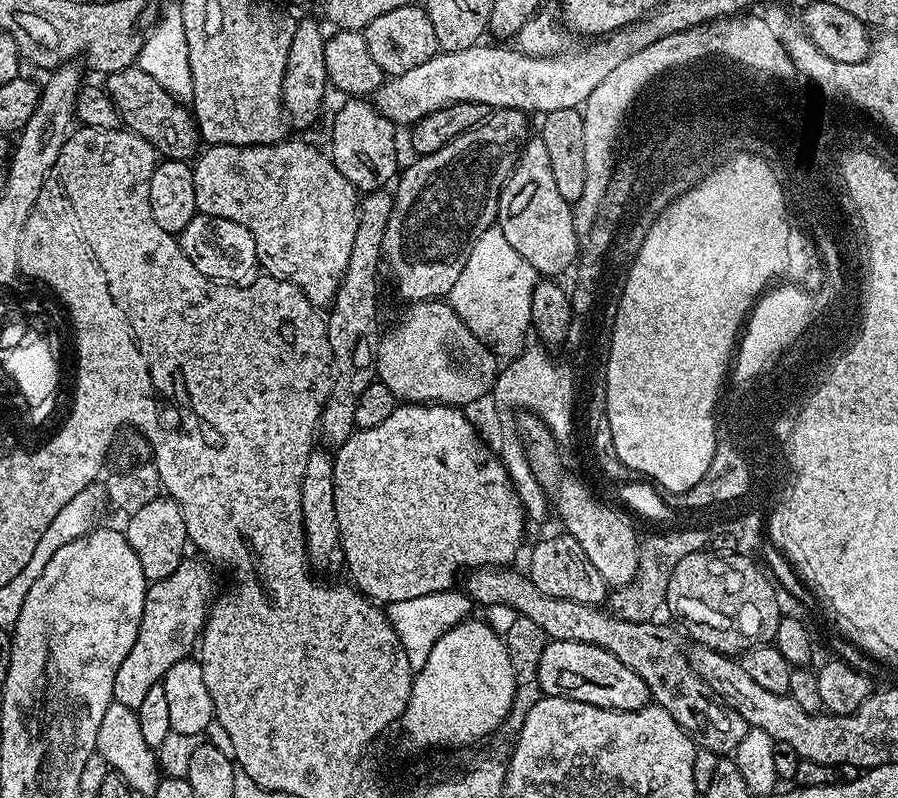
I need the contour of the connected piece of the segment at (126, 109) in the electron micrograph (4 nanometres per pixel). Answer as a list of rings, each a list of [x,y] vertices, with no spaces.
[[[133,66],[126,70],[107,73],[106,91],[118,110],[123,127],[150,142],[161,157],[169,160],[191,161],[197,155],[202,141],[196,126],[196,117],[176,97],[158,86],[146,70]]]

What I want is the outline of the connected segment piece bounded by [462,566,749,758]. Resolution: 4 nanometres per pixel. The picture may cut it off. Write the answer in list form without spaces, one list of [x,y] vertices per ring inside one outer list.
[[[512,566],[471,569],[465,575],[468,577],[465,578],[464,585],[462,585],[463,591],[467,593],[471,601],[480,606],[490,604],[510,606],[518,614],[530,618],[535,627],[545,633],[548,640],[577,640],[610,650],[610,654],[614,654],[614,658],[618,658],[618,662],[626,662],[626,666],[630,666],[630,670],[634,670],[646,682],[646,686],[652,694],[652,700],[659,707],[664,708],[666,714],[670,714],[670,718],[674,718],[674,722],[678,722],[678,726],[682,726],[684,733],[691,738],[697,748],[705,748],[715,752],[721,758],[735,753],[736,747],[748,732],[748,723],[744,721],[742,714],[738,714],[733,708],[714,698],[712,687],[693,670],[689,653],[686,648],[684,652],[684,644],[680,641],[679,634],[670,625],[660,624],[661,622],[630,622],[618,618],[603,607],[594,604],[570,602],[562,598],[547,596],[534,587],[527,574],[523,571],[515,572],[514,569],[515,567]]]

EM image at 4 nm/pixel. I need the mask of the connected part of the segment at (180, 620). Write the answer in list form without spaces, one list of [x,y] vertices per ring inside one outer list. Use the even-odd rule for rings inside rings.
[[[196,559],[181,560],[174,574],[170,574],[170,578],[149,583],[148,592],[144,595],[138,638],[134,646],[130,646],[130,654],[126,654],[122,666],[118,666],[118,674],[114,674],[112,698],[115,703],[127,708],[143,709],[144,699],[151,694],[152,687],[155,684],[157,687],[170,670],[170,666],[185,659],[191,653],[188,651],[191,648],[193,651],[194,645],[201,639],[204,622],[210,611],[210,601],[213,599],[213,569],[203,559]]]

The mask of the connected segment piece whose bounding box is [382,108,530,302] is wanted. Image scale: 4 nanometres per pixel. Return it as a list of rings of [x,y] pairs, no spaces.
[[[502,108],[493,111],[488,119],[478,125],[477,128],[471,128],[469,132],[464,132],[458,138],[451,140],[449,144],[444,144],[442,150],[438,150],[434,154],[413,159],[413,164],[405,172],[403,169],[399,173],[398,183],[394,188],[390,222],[386,226],[384,237],[382,238],[382,260],[387,271],[389,268],[396,275],[396,288],[400,291],[402,299],[408,300],[407,302],[438,300],[447,297],[448,292],[454,286],[454,282],[458,282],[458,274],[462,274],[462,266],[466,266],[466,258],[470,254],[474,242],[487,228],[491,228],[497,223],[500,214],[498,210],[500,192],[503,190],[505,182],[508,181],[508,175],[516,168],[516,161],[519,160],[521,151],[530,136],[530,133],[528,133],[528,120],[529,117],[525,113],[518,111],[517,108]]]

